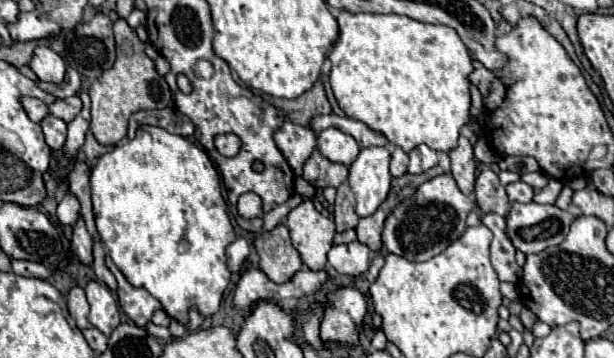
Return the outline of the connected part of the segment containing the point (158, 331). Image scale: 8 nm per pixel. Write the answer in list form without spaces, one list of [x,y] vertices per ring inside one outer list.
[[[151,321],[145,325],[145,331],[147,331],[149,335],[153,335],[153,337],[163,339],[163,341],[169,341],[169,339],[171,339],[171,333],[169,333],[169,329],[167,329],[167,327],[155,325],[155,323],[151,323]]]

